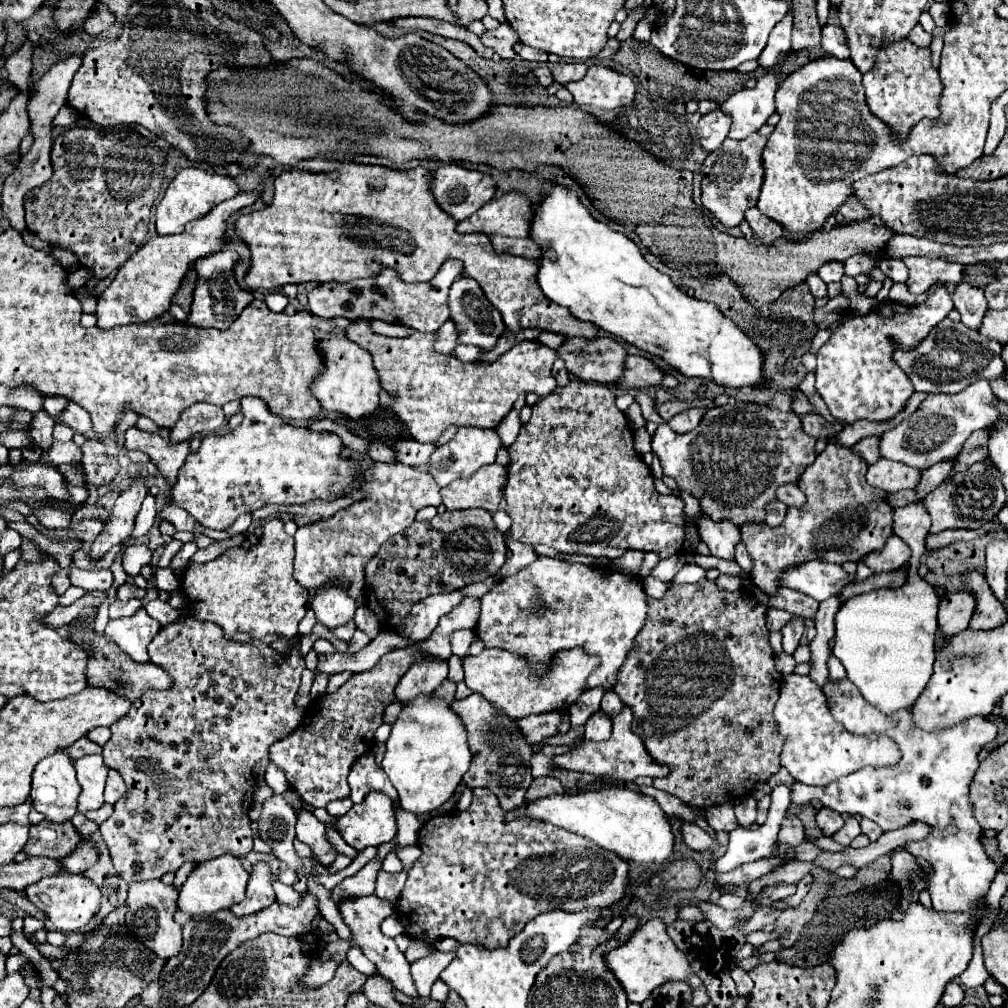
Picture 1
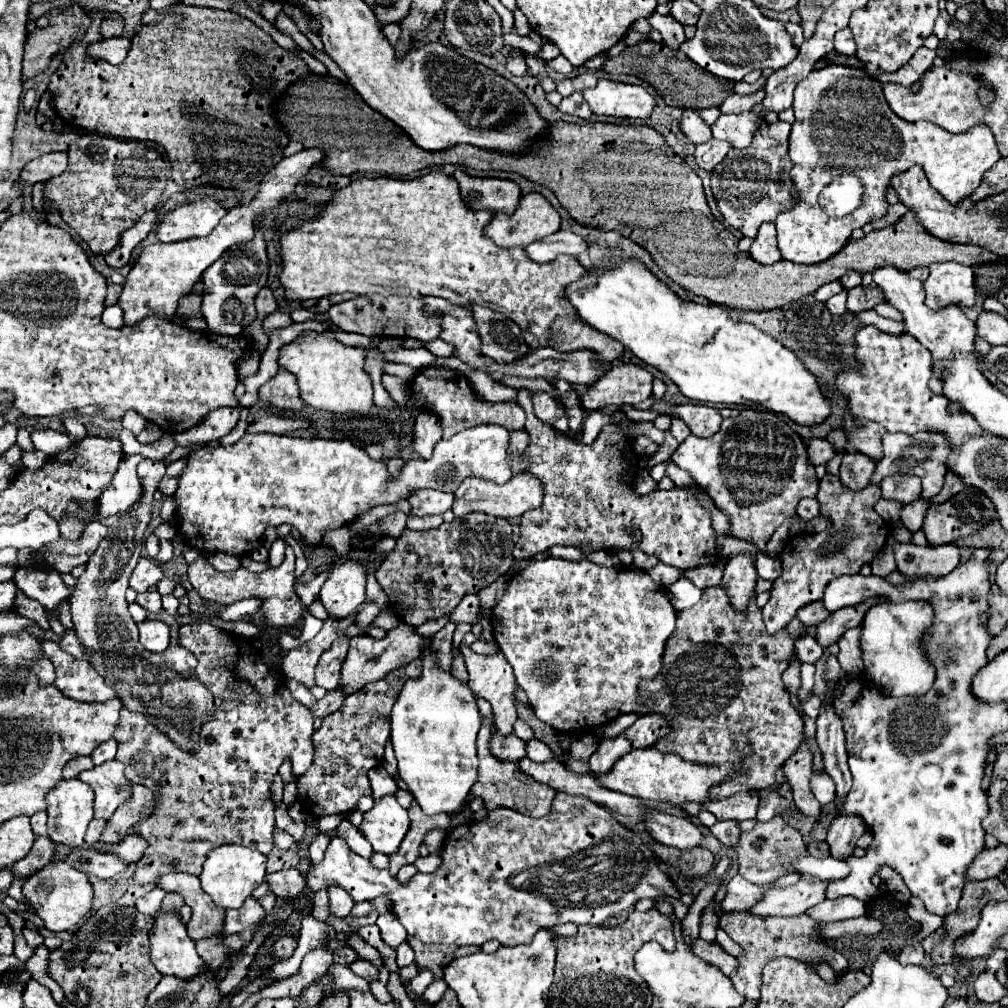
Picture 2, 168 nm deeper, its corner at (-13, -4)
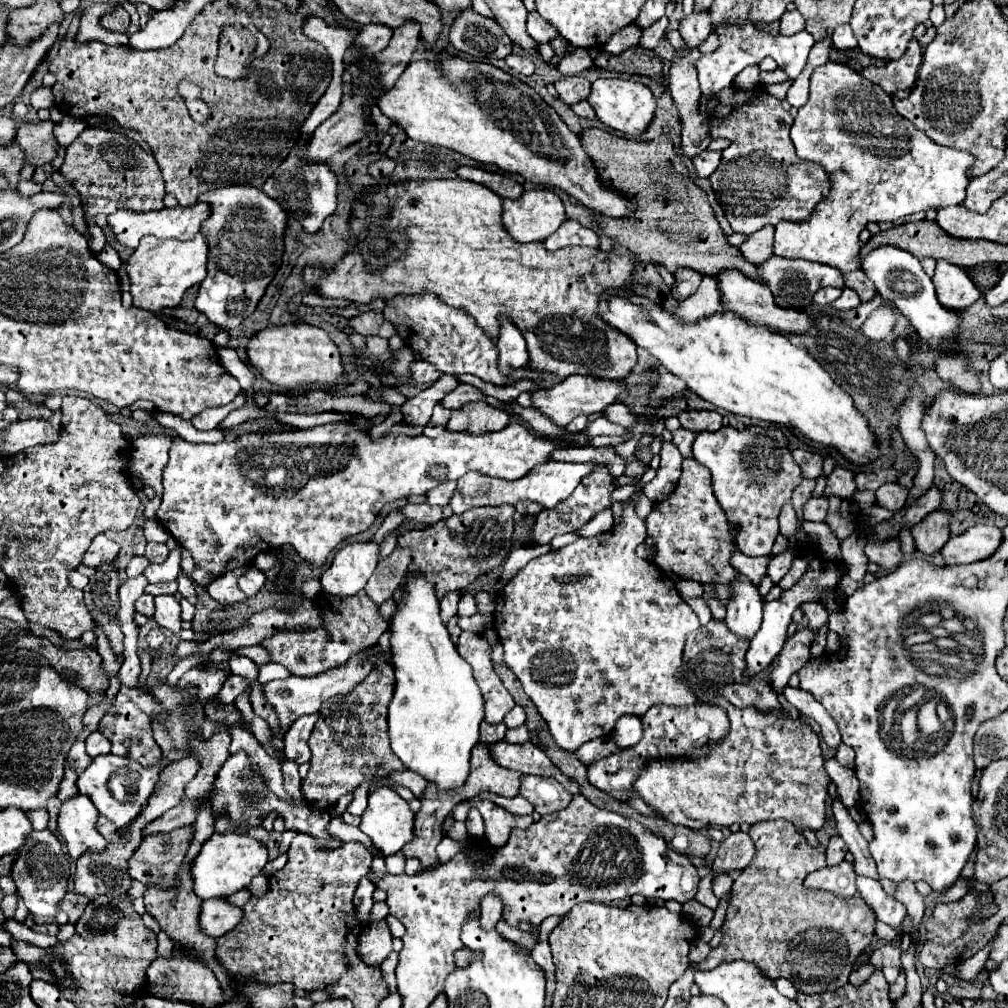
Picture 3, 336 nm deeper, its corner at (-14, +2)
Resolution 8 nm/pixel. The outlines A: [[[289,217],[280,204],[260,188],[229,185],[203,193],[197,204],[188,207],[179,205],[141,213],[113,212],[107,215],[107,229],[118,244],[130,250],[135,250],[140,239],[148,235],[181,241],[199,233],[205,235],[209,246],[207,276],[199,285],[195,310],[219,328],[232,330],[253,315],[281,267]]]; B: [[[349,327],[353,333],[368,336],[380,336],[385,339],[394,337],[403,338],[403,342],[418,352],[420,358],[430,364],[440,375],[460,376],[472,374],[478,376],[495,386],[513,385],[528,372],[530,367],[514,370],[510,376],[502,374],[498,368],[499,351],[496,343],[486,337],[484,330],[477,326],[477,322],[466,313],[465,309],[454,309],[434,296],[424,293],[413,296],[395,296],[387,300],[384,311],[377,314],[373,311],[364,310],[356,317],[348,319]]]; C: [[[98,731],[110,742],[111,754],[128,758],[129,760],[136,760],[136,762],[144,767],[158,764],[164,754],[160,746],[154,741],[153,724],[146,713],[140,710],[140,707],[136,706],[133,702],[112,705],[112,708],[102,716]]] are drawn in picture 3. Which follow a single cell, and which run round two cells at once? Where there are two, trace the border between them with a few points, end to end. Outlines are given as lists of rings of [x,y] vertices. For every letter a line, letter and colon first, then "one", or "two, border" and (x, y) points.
A: two, border (199, 201), (203, 201), (209, 207), (209, 215), (200, 225), (200, 232)
B: two, border (381, 312), (393, 325), (395, 333)
C: one

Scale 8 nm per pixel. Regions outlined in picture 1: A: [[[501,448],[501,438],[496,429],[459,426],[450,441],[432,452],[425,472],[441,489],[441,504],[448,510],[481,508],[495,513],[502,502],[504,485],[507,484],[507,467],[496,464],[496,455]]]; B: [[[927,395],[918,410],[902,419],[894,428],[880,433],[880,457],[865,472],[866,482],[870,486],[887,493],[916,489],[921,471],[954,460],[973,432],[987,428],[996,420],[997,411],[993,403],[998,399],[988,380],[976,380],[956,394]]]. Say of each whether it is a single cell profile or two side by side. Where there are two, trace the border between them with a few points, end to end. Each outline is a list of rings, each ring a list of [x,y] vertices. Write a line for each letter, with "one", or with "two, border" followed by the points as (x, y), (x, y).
A: two, border (494, 463), (483, 466), (467, 477), (453, 479), (441, 489)
B: two, border (880, 457), (898, 460), (921, 470)

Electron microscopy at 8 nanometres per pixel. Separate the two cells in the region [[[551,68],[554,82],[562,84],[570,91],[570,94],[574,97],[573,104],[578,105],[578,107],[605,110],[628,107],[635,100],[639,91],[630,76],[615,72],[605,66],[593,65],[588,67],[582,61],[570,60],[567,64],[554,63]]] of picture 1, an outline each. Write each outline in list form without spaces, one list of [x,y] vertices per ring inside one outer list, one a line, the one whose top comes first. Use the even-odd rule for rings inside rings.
[[[570,60],[567,64],[554,63],[551,65],[551,68],[554,82],[565,86],[568,85],[569,82],[582,80],[582,78],[586,76],[589,67],[583,64],[582,61]]]
[[[593,65],[588,68],[586,76],[582,80],[569,82],[565,85],[574,97],[575,105],[578,107],[591,107],[593,109],[612,110],[618,107],[628,107],[635,100],[639,89],[632,78],[626,74],[615,72],[605,66]]]

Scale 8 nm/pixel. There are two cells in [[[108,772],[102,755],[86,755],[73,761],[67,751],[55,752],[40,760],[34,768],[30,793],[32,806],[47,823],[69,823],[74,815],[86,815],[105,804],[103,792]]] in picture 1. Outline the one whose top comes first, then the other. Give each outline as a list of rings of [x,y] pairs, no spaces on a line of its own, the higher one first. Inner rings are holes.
[[[58,751],[53,756],[47,756],[36,765],[32,775],[30,799],[32,806],[47,823],[65,824],[72,821],[72,817],[78,814],[77,800],[81,792],[81,786],[74,769],[74,761],[69,758],[67,751]]]
[[[86,755],[74,761],[74,769],[81,786],[77,800],[78,814],[86,815],[105,804],[103,792],[109,769],[102,755]]]

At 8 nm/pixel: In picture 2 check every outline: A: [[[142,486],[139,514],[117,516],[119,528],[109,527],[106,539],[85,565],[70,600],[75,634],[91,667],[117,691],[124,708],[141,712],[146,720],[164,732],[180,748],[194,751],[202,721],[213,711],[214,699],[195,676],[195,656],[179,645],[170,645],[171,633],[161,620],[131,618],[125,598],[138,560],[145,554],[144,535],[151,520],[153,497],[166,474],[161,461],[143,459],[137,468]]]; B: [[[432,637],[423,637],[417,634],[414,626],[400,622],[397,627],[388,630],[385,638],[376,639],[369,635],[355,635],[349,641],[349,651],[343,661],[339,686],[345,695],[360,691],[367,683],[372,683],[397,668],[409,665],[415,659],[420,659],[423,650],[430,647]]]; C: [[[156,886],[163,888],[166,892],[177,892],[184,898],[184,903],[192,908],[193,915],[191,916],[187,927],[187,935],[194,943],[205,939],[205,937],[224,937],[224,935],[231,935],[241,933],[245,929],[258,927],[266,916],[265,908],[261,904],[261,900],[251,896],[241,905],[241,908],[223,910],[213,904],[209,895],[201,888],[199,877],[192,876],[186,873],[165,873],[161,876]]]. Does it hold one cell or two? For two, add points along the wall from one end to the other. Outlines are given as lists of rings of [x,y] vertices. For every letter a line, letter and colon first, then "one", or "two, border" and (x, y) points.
A: two, border (137, 620), (139, 641), (146, 649), (160, 652), (169, 644)
B: one
C: two, border (226, 911), (221, 927), (221, 931), (224, 934)

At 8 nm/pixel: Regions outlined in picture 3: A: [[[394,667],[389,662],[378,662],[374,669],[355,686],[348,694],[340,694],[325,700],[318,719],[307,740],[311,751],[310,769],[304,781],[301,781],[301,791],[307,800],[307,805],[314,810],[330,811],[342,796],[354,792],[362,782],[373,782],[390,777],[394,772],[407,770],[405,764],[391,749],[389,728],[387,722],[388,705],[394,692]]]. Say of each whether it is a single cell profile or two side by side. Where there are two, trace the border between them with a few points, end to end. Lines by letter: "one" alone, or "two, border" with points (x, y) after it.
A: one

